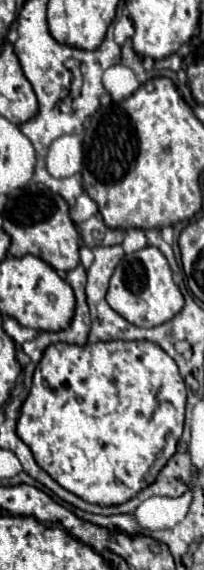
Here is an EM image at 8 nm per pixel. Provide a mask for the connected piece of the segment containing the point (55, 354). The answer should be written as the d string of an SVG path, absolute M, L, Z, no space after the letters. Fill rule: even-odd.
M112 341L112 343L88 343L84 347L78 345L68 345L68 343L56 343L50 345L44 351L44 357L40 361L40 365L36 367L34 379L32 379L32 389L30 395L24 401L24 407L20 409L20 419L18 419L18 435L20 439L32 449L36 463L56 481L60 483L64 489L68 489L70 493L78 495L80 499L94 503L94 505L120 505L130 501L132 497L138 495L138 491L146 489L148 485L152 485L158 477L158 473L162 471L162 467L172 459L172 455L176 453L176 445L182 437L182 429L184 429L184 409L186 409L186 385L178 373L176 361L166 355L164 351L160 351L160 347L156 347L156 343L124 343L124 341Z

